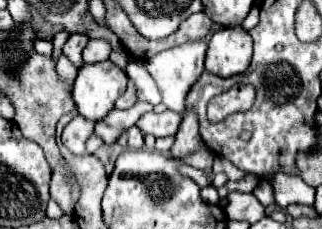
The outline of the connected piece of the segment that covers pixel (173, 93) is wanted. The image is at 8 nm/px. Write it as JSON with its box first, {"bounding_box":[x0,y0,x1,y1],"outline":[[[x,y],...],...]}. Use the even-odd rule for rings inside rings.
{"bounding_box":[140,39,208,113],"outline":[[[202,39],[202,41],[192,41],[192,43],[186,43],[186,45],[166,49],[162,53],[158,53],[156,57],[152,57],[150,61],[140,61],[140,65],[146,65],[146,69],[150,69],[150,75],[156,79],[158,89],[162,93],[162,103],[170,111],[184,113],[186,95],[204,71],[204,53],[206,53],[206,49],[208,49],[208,43],[206,43],[206,39]]]}

